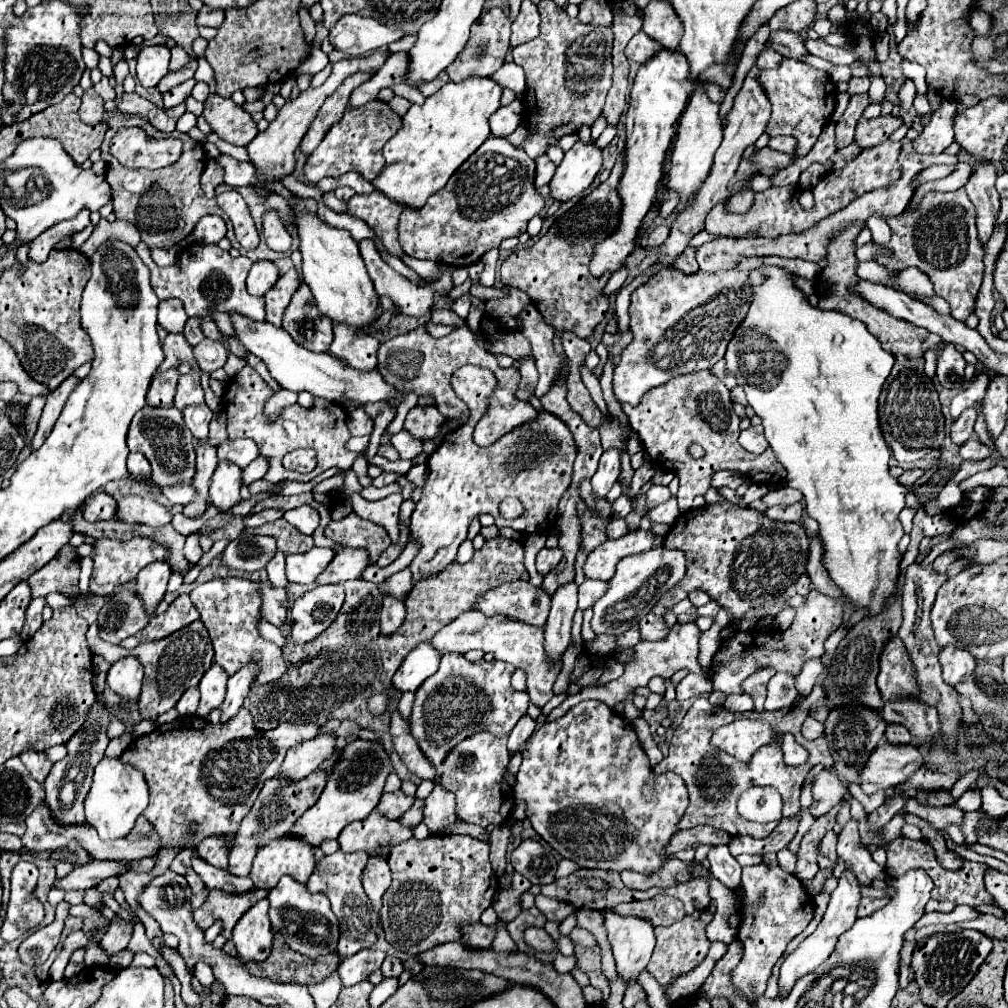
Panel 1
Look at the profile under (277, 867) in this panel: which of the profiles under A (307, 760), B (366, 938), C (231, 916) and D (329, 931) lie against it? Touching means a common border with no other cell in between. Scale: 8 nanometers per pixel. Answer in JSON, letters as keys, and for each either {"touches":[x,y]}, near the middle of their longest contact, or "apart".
{"A":"apart","B":{"touches":[311,874]},"C":{"touches":[261,887]},"D":{"touches":[290,876]}}

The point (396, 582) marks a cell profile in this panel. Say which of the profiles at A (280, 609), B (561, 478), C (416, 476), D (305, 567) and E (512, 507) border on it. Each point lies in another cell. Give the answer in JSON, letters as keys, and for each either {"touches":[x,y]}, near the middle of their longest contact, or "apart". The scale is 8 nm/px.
{"A":"apart","B":{"touches":[411,572]},"C":"apart","D":"apart","E":"apart"}

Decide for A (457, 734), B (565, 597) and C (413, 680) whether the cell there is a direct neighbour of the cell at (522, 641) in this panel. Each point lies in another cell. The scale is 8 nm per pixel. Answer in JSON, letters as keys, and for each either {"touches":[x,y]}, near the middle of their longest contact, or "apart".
{"A":{"touches":[506,662]},"B":{"touches":[544,647]},"C":{"touches":[436,647]}}

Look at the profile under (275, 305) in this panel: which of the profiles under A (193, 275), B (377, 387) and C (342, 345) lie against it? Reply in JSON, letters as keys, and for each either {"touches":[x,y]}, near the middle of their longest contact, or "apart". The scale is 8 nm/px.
{"A":{"touches":[265,307]},"B":{"touches":[272,323]},"C":"apart"}

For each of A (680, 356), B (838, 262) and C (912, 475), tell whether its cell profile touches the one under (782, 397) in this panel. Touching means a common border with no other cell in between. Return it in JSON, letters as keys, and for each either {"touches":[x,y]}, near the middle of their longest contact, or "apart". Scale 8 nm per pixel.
{"A":{"touches":[745,314]},"B":{"touches":[886,377]},"C":{"touches":[901,485]}}

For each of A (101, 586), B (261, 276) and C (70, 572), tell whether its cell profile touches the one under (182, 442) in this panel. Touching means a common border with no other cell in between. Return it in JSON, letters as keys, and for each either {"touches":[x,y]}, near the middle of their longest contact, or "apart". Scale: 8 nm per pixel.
{"A":"apart","B":"apart","C":"apart"}

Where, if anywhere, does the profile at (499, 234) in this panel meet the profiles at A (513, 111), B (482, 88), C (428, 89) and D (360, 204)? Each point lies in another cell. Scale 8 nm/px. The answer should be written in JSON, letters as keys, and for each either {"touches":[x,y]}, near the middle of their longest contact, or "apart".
{"A":{"touches":[499,137]},"B":{"touches":[451,176]},"C":"apart","D":{"touches":[397,232]}}

